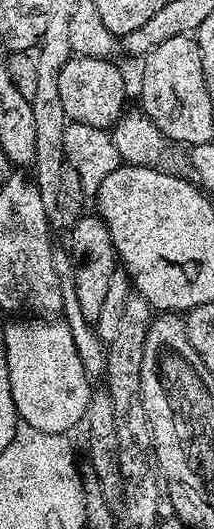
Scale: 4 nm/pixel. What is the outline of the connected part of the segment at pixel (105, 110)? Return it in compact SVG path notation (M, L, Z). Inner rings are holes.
M72 55L57 75L57 95L65 106L68 122L85 123L89 127L110 130L123 116L123 73L114 60L106 57Z

